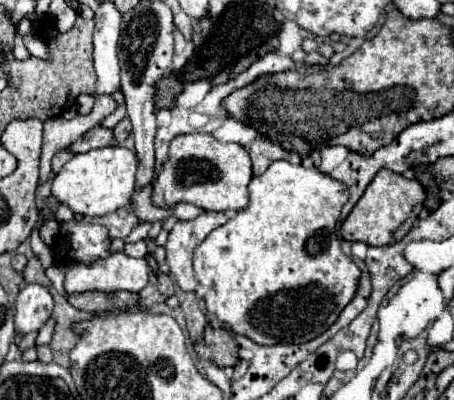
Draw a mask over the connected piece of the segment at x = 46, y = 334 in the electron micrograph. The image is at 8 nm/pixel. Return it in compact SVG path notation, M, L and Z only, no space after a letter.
M48 320L40 330L38 330L38 338L36 338L36 346L48 344L52 340L52 332L54 332L54 320Z

